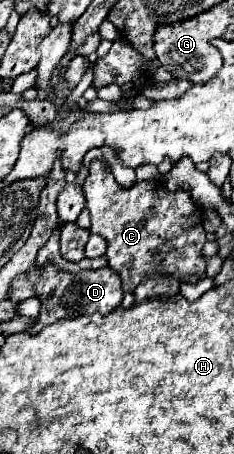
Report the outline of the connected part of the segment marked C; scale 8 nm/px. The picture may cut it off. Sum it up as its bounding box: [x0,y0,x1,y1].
[83,159,207,293]

